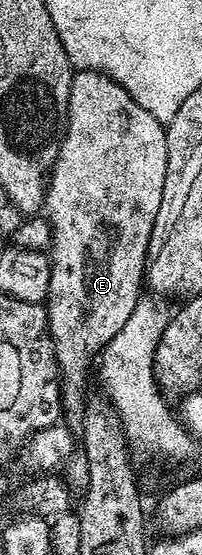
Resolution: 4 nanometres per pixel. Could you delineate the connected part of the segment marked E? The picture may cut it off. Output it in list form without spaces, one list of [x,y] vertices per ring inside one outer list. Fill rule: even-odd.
[[[84,69],[75,72],[70,84],[68,95],[68,115],[66,116],[66,133],[62,136],[62,146],[58,152],[58,158],[54,164],[54,170],[50,173],[46,200],[44,202],[44,213],[49,218],[51,225],[51,243],[48,250],[50,258],[50,295],[45,302],[46,314],[50,320],[50,341],[54,344],[54,354],[58,364],[58,376],[62,382],[62,417],[65,424],[74,431],[81,430],[86,414],[86,398],[88,390],[86,384],[90,381],[90,364],[95,364],[96,358],[106,348],[111,339],[128,323],[128,315],[136,307],[136,303],[143,296],[144,270],[146,268],[146,252],[152,235],[152,227],[156,223],[156,211],[160,211],[160,195],[164,195],[164,179],[168,171],[168,147],[166,146],[166,126],[161,125],[120,83],[116,83],[111,77],[103,73],[97,73],[94,69]]]

